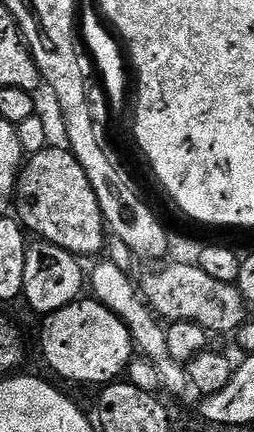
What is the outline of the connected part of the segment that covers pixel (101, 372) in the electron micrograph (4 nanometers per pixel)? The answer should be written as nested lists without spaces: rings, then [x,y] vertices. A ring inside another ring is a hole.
[[[78,298],[72,304],[46,315],[41,328],[41,352],[53,372],[65,380],[104,386],[114,383],[133,360],[135,347],[132,334],[124,322],[107,305],[94,298]]]

